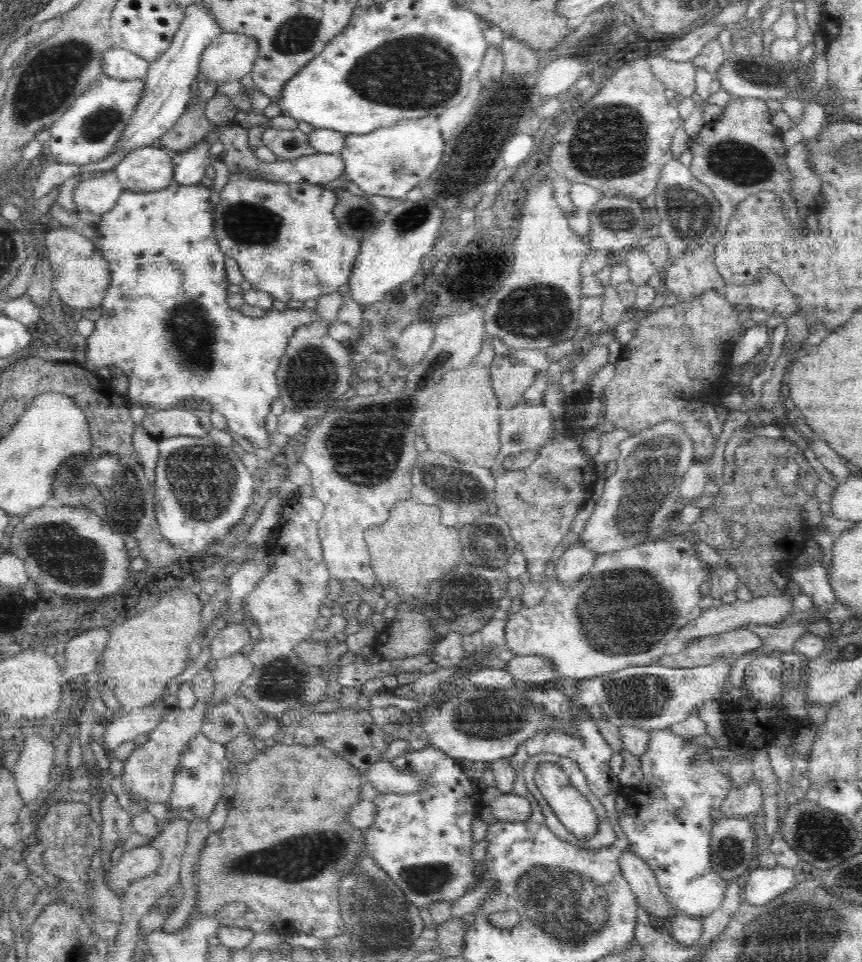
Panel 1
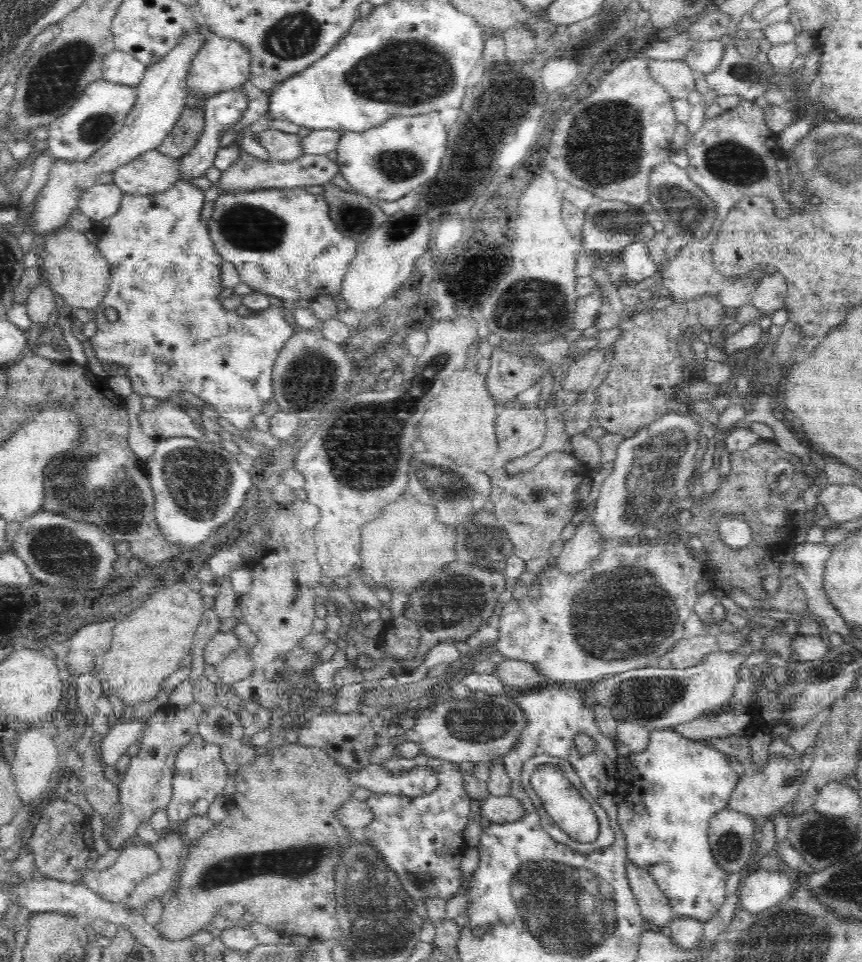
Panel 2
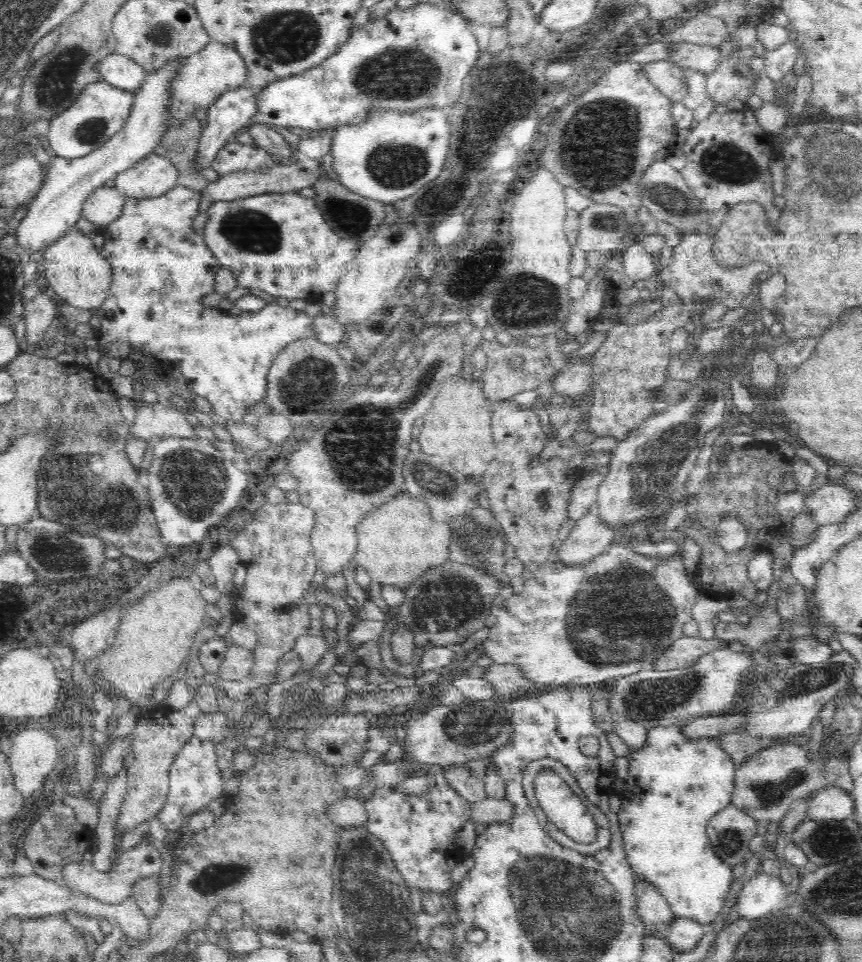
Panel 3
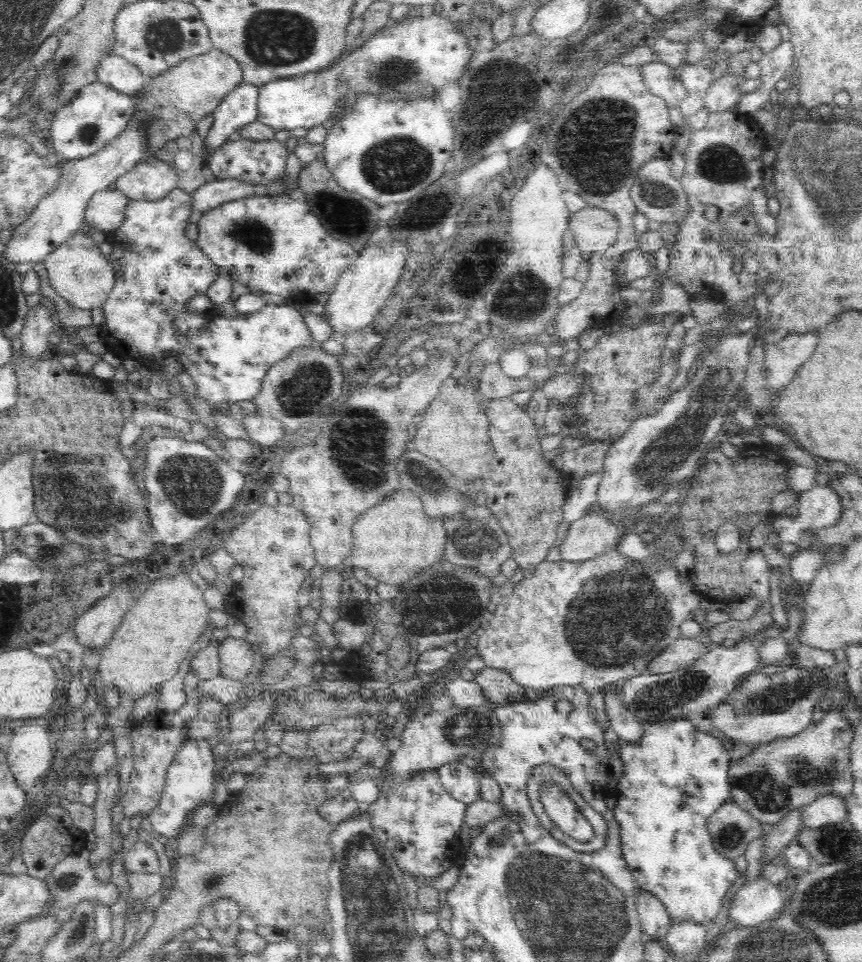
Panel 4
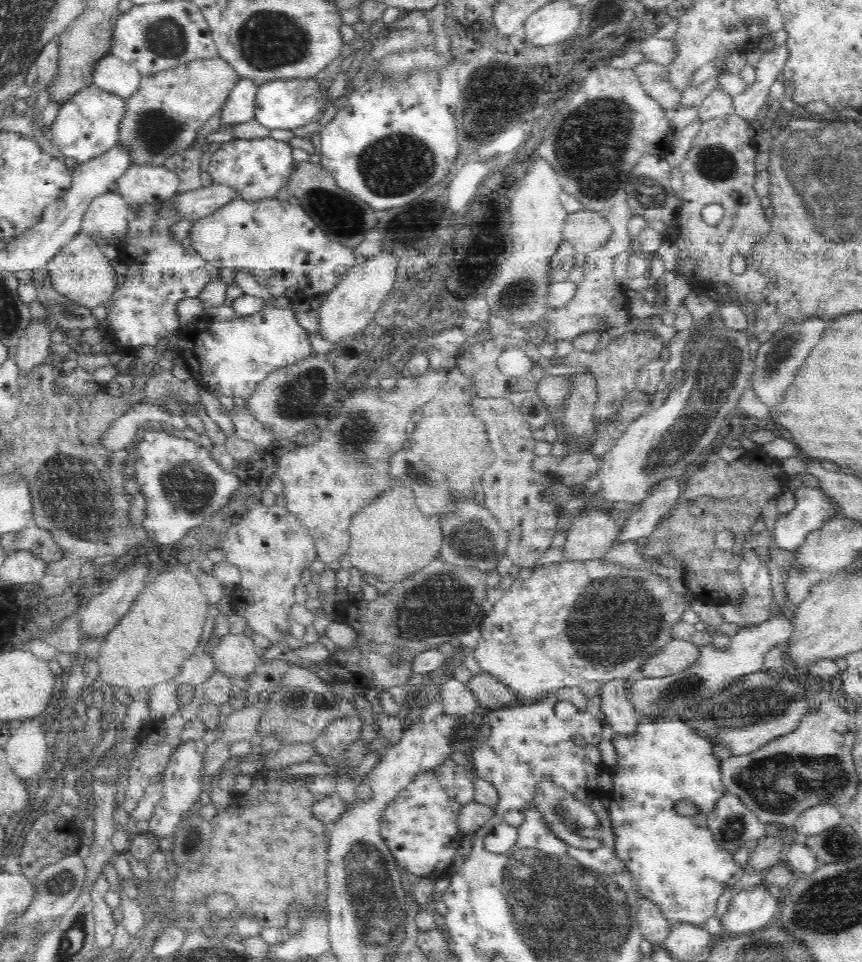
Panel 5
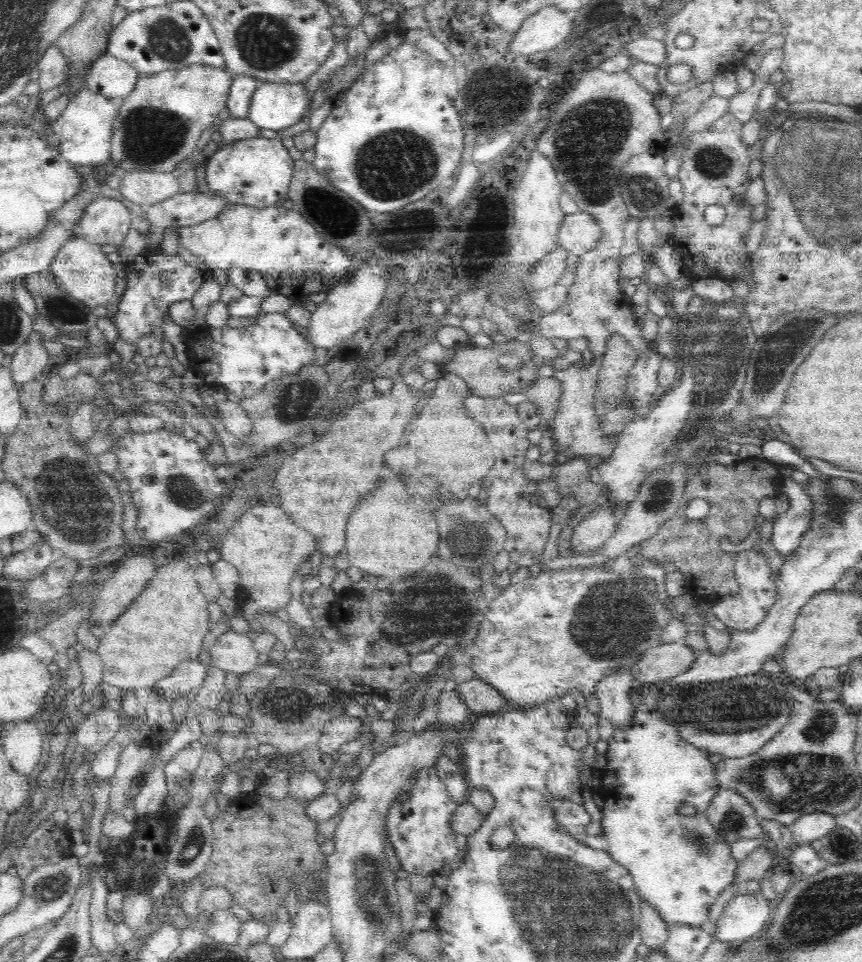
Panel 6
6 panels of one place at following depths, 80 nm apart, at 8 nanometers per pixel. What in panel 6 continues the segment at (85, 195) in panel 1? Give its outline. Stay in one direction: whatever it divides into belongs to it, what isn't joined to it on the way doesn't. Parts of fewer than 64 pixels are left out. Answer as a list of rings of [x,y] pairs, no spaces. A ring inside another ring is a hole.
[[[98,198],[85,208],[75,235],[94,245],[121,245],[130,232],[130,224],[130,212],[121,201]]]

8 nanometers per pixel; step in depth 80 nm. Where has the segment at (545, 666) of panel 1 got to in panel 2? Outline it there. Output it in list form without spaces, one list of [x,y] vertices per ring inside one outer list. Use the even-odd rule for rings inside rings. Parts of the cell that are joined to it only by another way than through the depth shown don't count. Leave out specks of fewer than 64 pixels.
[[[505,660],[497,664],[493,675],[504,684],[505,692],[519,694],[525,692],[530,686],[540,685],[546,678],[542,676],[533,664],[523,660]]]

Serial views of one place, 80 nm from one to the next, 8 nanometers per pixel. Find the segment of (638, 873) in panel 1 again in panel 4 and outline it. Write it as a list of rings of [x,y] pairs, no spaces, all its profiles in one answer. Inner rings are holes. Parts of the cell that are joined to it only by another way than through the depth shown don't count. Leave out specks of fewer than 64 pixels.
[[[638,889],[636,904],[642,930],[652,939],[662,939],[674,921],[664,904],[643,889]]]

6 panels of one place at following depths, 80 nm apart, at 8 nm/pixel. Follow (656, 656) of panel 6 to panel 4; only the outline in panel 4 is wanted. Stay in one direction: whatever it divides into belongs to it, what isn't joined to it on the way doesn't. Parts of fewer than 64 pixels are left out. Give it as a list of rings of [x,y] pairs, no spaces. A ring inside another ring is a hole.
[[[679,637],[649,662],[646,672],[650,674],[674,672],[680,666],[692,664],[706,651],[707,647],[699,639]]]

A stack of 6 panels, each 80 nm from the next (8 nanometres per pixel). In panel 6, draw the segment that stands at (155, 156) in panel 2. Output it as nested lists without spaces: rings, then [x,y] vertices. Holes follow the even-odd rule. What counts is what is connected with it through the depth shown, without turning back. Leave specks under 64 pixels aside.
[[[134,170],[121,173],[119,190],[122,197],[139,205],[153,205],[181,192],[179,180],[172,172]]]

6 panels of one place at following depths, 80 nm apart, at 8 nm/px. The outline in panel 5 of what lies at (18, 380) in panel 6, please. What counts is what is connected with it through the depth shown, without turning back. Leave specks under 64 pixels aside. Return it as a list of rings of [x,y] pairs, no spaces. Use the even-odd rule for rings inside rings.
[[[31,320],[29,328],[22,334],[14,355],[15,365],[18,367],[19,376],[32,372],[32,368],[45,364],[50,356],[50,336],[53,327],[44,323]]]

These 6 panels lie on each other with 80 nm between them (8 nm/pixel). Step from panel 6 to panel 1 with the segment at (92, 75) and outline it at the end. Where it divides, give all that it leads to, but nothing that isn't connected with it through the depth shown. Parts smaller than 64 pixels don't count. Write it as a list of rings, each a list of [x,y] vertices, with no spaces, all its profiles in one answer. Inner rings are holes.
[[[110,46],[104,52],[103,74],[118,80],[136,80],[145,78],[149,62],[137,54],[118,46]]]

